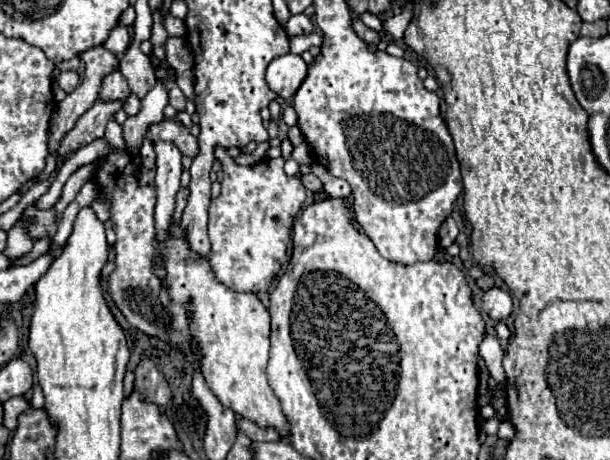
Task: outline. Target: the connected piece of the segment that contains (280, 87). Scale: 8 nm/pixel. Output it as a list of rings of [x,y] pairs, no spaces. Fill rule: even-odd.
[[[285,54],[273,60],[267,68],[267,84],[273,92],[283,96],[285,100],[291,100],[297,88],[303,84],[307,76],[309,66],[299,54]]]

